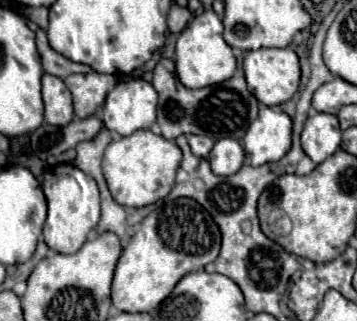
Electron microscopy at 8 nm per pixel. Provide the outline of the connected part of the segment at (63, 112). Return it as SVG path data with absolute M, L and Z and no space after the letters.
M42 75L42 99L44 99L44 121L50 125L68 125L74 119L72 95L60 77Z

